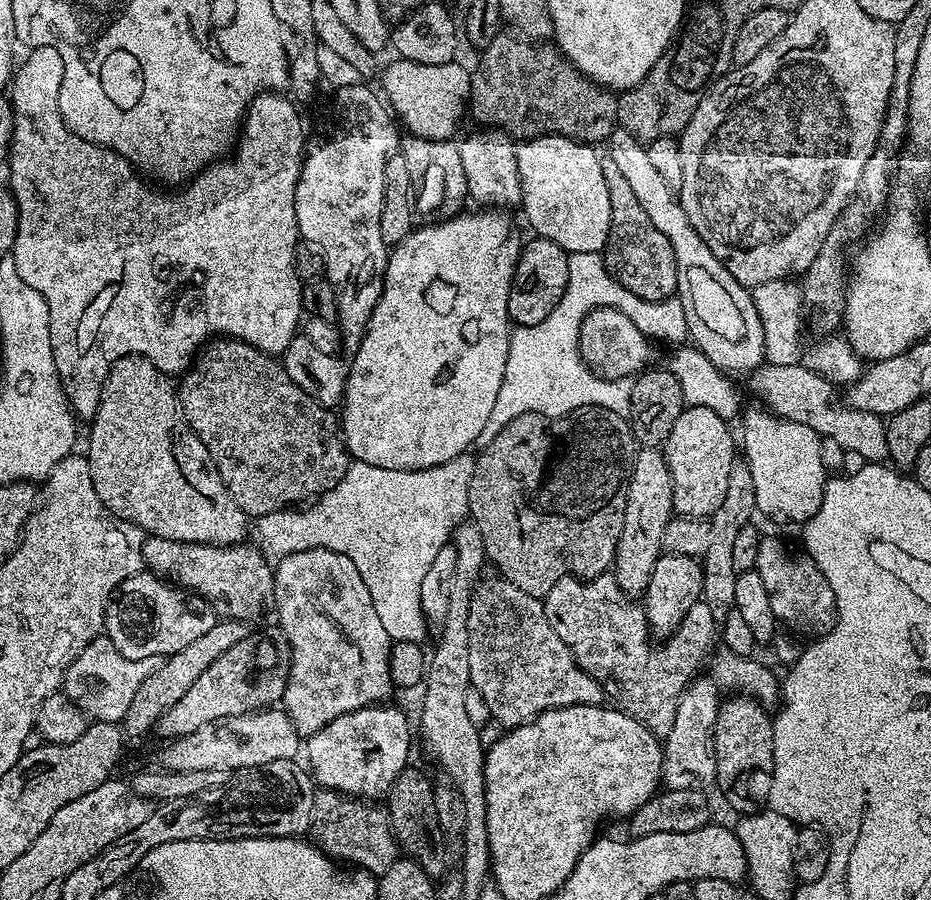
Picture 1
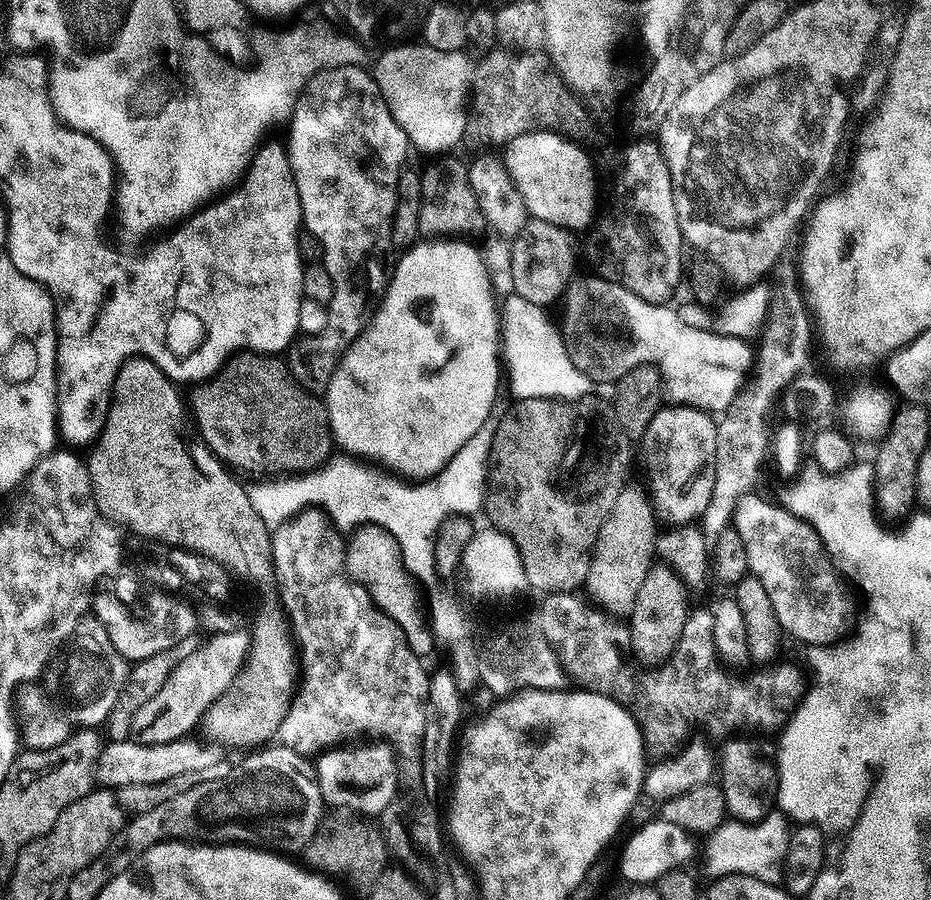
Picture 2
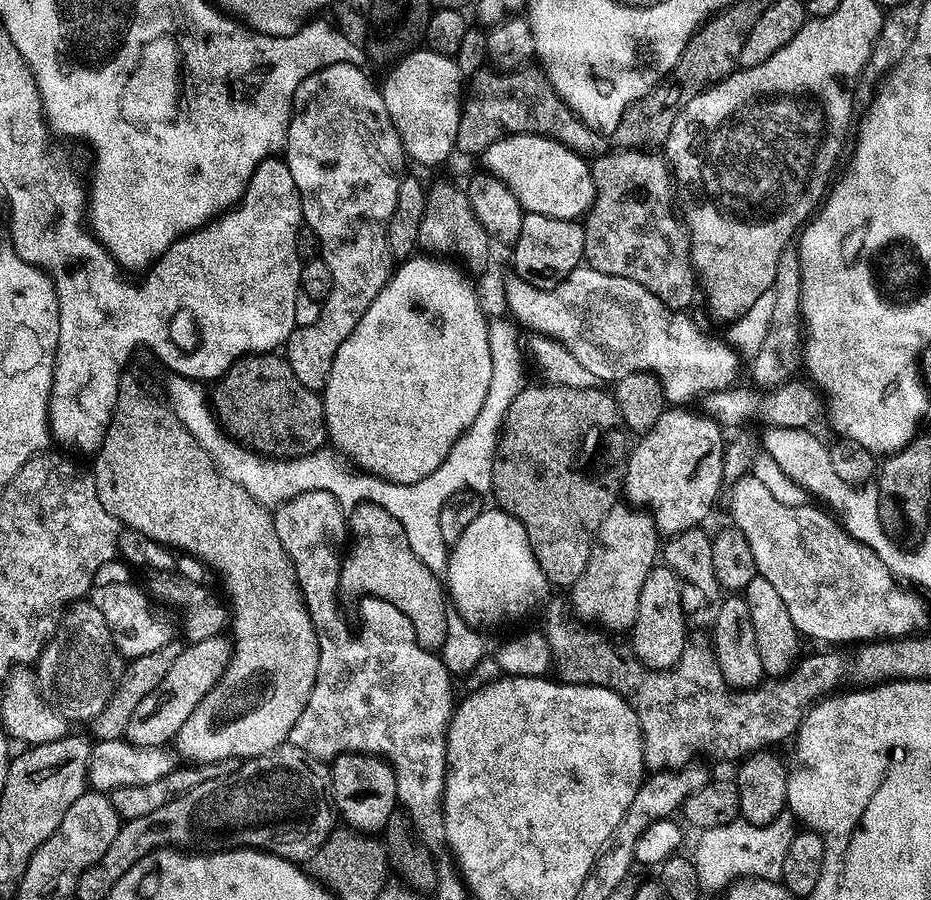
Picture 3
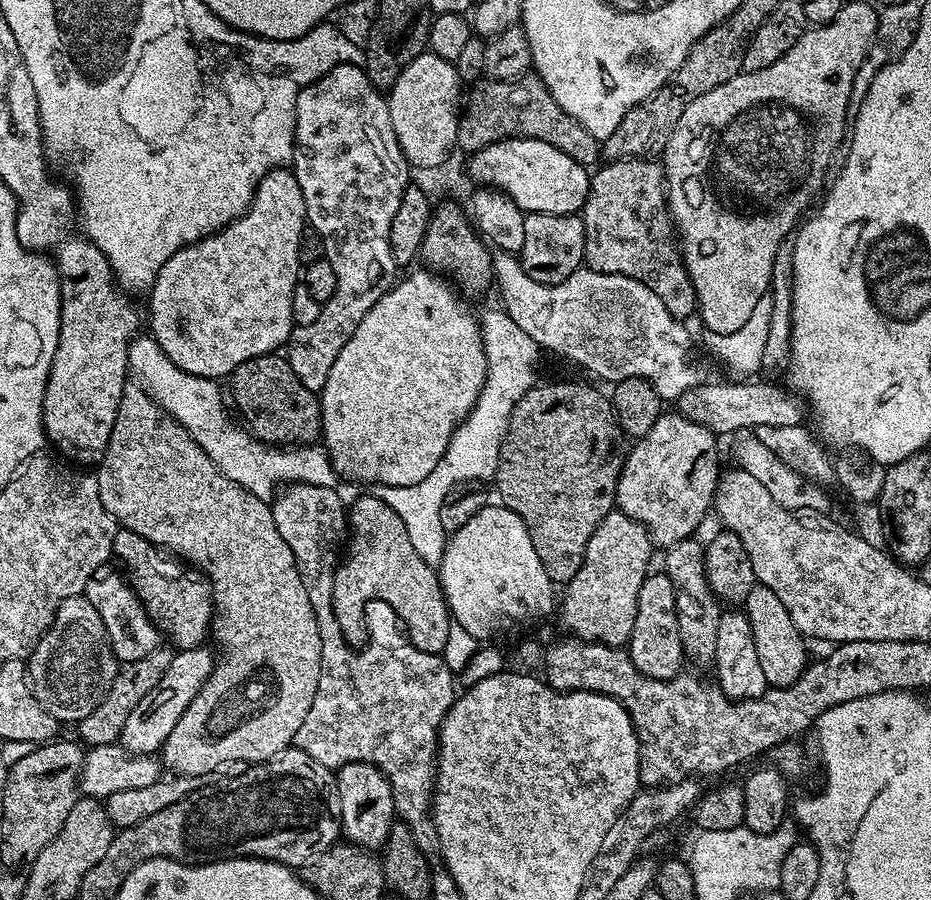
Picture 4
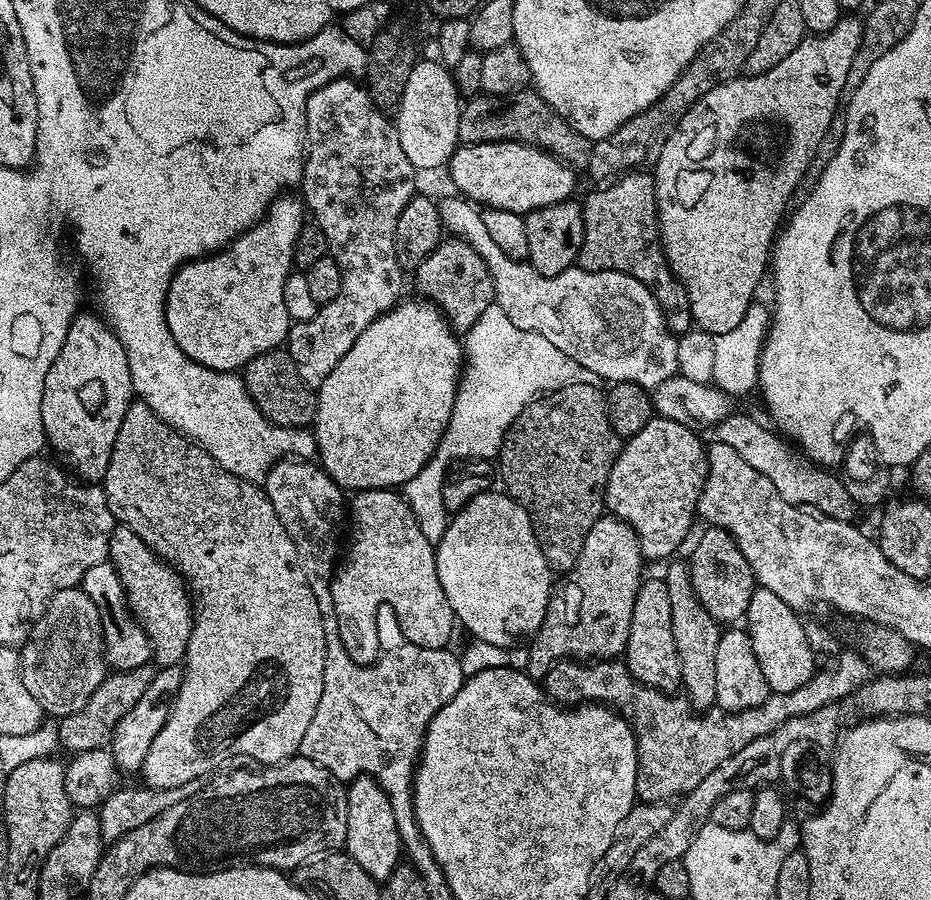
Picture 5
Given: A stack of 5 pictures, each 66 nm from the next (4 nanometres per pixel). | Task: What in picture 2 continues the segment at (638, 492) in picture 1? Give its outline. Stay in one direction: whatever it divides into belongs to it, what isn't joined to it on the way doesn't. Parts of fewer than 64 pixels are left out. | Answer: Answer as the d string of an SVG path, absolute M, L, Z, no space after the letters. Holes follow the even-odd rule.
M644 500L621 503L618 510L608 516L596 539L596 550L586 581L587 599L616 618L624 618L631 613L638 592L642 590L642 582L646 582L646 574L657 559L658 516L653 505Z

